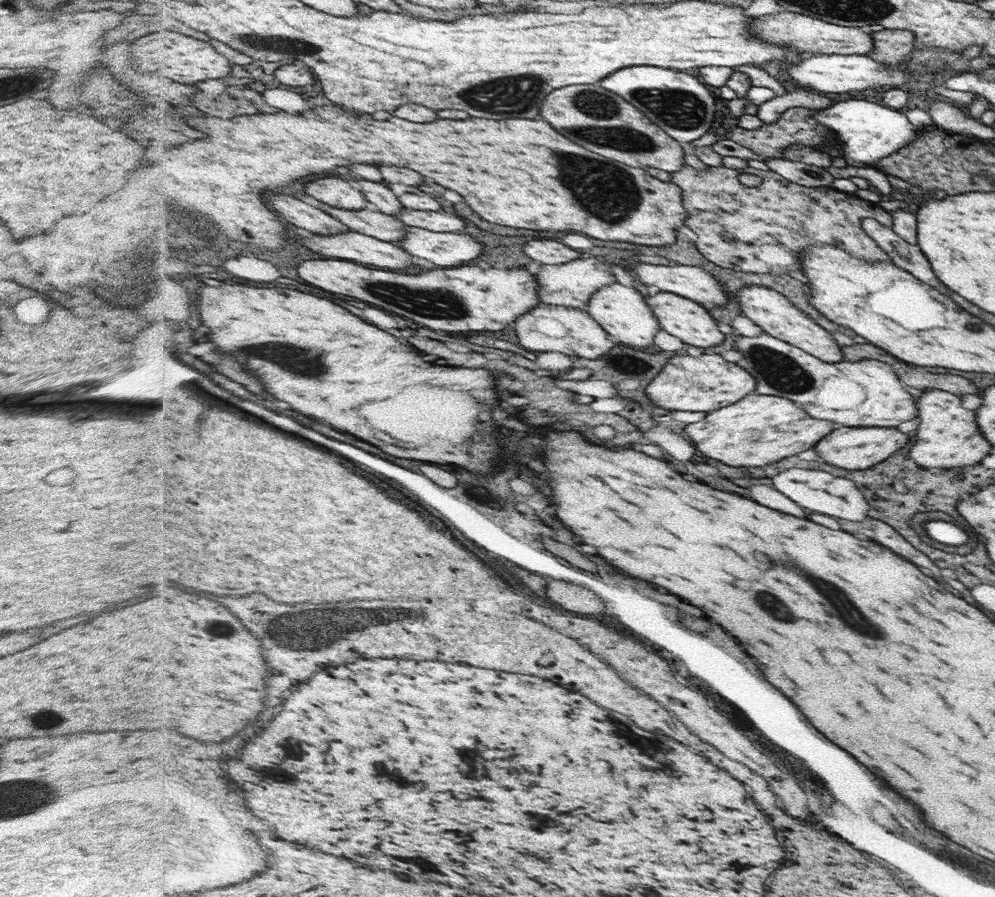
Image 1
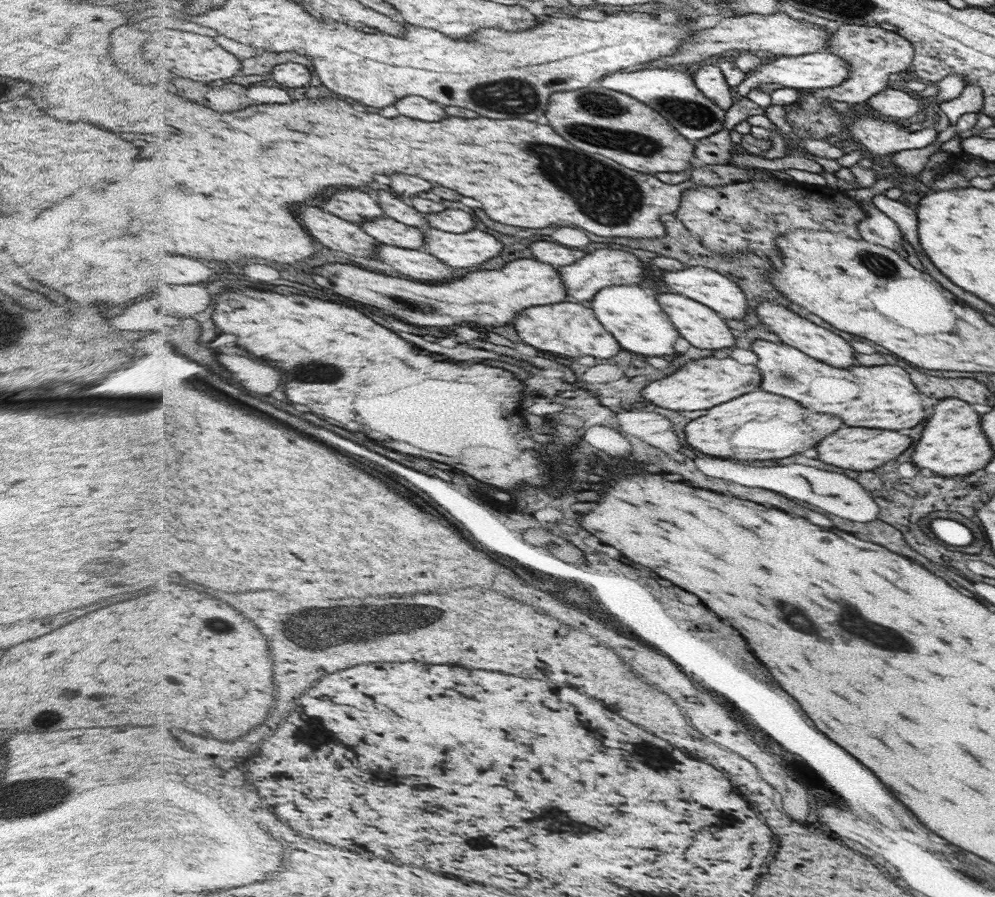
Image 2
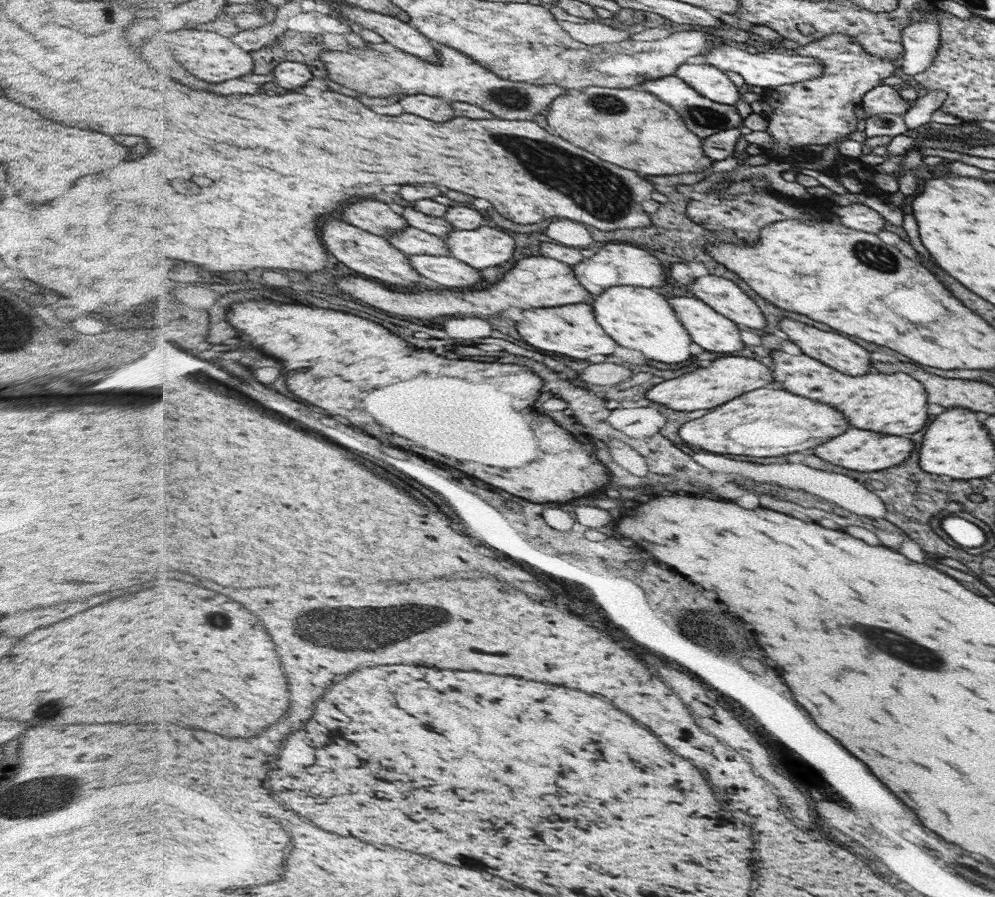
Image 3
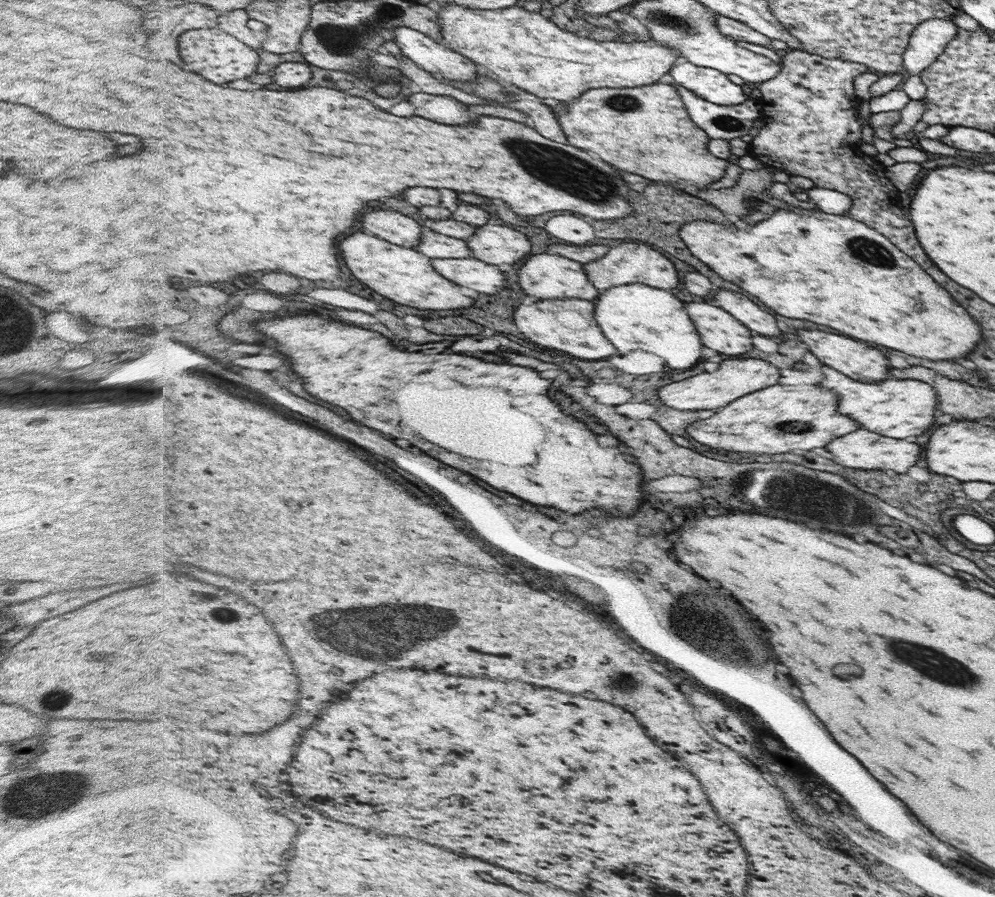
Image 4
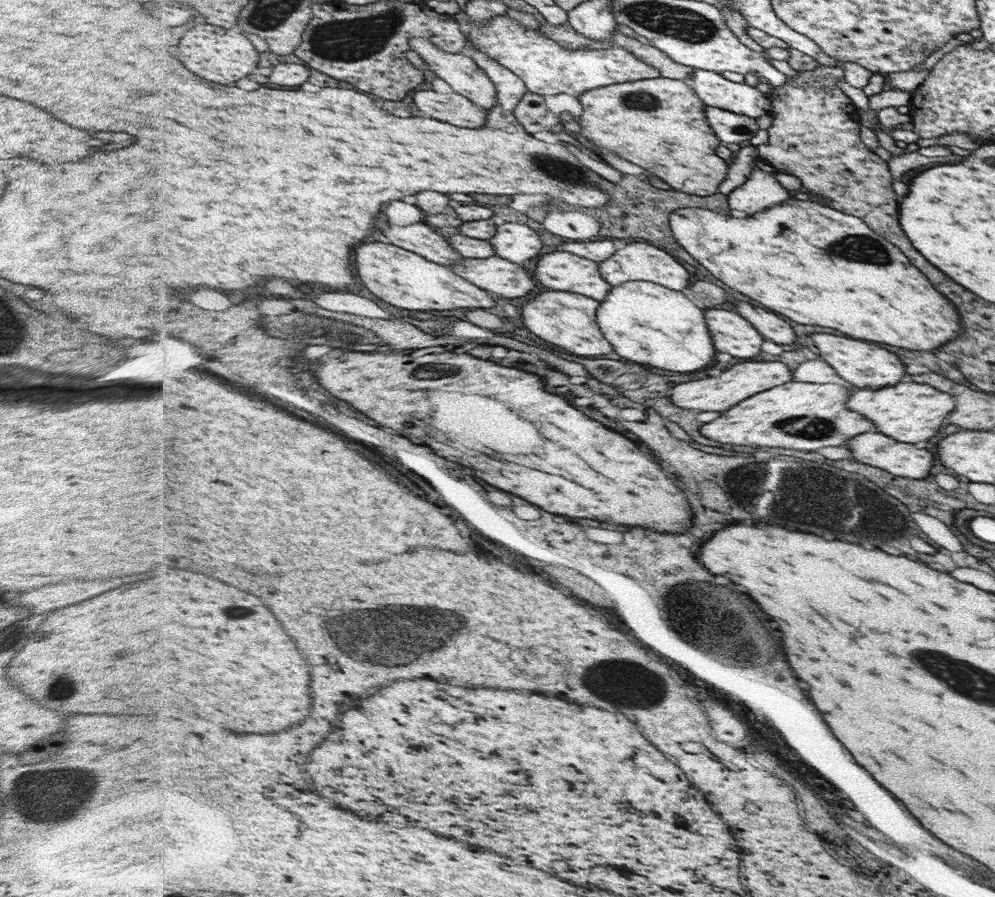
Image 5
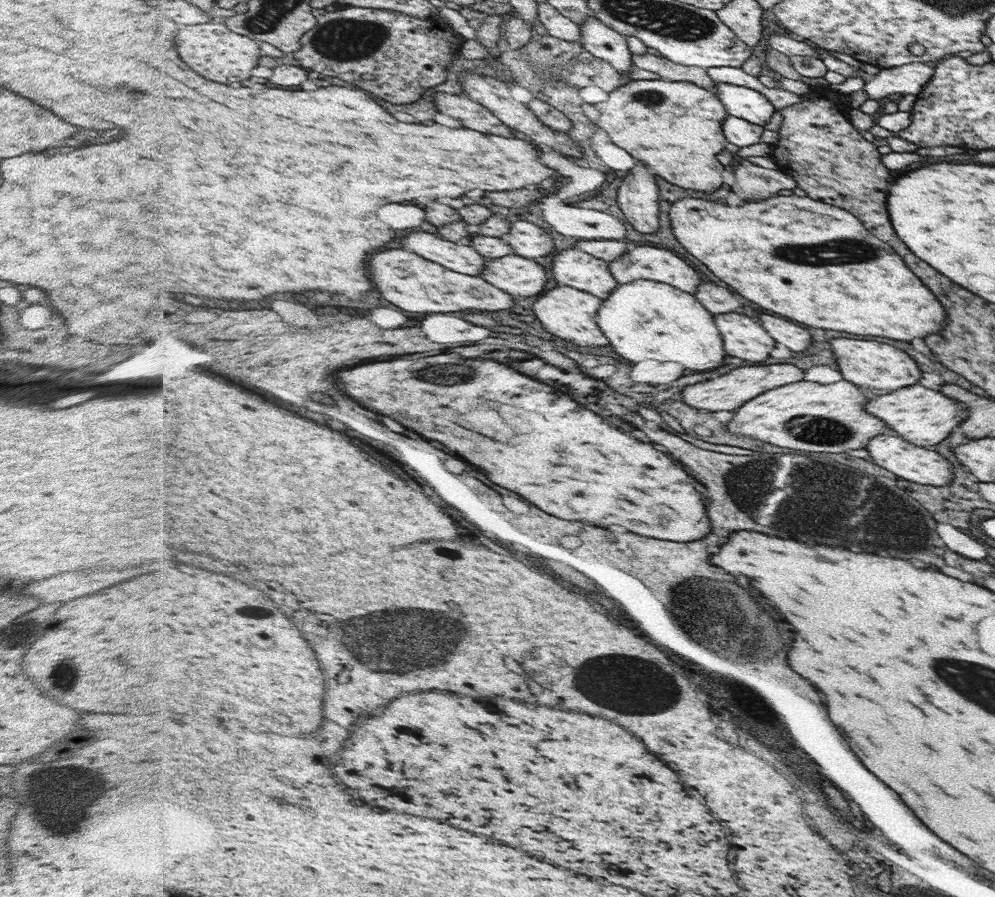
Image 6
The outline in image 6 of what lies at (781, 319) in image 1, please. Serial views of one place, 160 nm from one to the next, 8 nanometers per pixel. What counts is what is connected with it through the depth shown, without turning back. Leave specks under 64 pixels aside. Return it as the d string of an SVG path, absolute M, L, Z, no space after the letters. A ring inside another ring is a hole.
M838 338L830 342L832 344L828 348L832 348L834 352L838 360L838 368L844 374L844 380L850 380L866 390L874 390L876 394L888 394L892 390L912 386L922 376L918 370L918 364L906 352L890 344L870 342L870 340L848 340L848 338Z

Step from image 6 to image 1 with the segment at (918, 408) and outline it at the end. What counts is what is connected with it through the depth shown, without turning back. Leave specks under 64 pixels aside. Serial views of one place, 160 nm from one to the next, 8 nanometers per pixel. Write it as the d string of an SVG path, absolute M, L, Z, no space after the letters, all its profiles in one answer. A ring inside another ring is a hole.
M766 333L753 337L737 336L735 340L736 350L743 356L738 364L742 364L742 368L750 368L750 373L758 376L756 390L798 402L802 408L806 408L806 412L810 412L810 416L818 416L820 420L834 420L842 426L898 426L918 416L912 394L904 390L892 368L880 360L864 358L854 362L842 360L838 364L826 364L826 361L813 354Z

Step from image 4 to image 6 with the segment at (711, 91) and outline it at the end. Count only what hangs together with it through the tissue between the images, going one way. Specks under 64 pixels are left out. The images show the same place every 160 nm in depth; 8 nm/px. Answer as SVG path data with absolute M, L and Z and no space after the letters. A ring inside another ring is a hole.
M725 82L715 84L714 93L731 116L764 126L777 111L761 92Z

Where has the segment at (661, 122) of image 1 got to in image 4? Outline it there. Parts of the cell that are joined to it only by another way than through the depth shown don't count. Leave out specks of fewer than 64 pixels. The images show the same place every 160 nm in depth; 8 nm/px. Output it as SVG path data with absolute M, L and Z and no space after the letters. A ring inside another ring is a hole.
M675 84L686 104L690 118L705 129L710 139L732 140L749 134L756 120L761 117L761 105L754 99L742 104L724 106L699 97L690 89Z

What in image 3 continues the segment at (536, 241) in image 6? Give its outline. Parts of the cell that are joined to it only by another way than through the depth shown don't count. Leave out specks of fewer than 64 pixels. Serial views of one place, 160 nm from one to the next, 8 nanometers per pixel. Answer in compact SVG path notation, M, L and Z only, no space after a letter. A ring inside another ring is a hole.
M486 225L476 230L452 229L441 239L448 243L450 256L476 269L508 262L516 248L516 242L508 234Z

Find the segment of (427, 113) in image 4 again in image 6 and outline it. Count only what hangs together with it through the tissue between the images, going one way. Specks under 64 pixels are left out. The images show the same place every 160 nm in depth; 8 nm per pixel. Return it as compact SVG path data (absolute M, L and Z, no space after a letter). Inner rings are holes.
M436 91L433 94L433 104L437 112L452 116L454 120L460 120L464 128L472 128L472 130L496 134L496 136L514 136L516 133L487 108L474 102L468 96Z

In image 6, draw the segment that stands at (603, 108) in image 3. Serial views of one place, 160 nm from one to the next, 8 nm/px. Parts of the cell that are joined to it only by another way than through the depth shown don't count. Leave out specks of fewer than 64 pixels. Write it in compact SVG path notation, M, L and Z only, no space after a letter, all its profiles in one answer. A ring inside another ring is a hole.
M631 80L609 93L608 100L594 106L600 112L596 122L599 128L606 131L616 146L632 154L632 158L650 166L658 178L702 194L714 194L723 185L725 165L716 159L716 154L722 152L728 142L722 126L730 114L714 91L686 81Z

